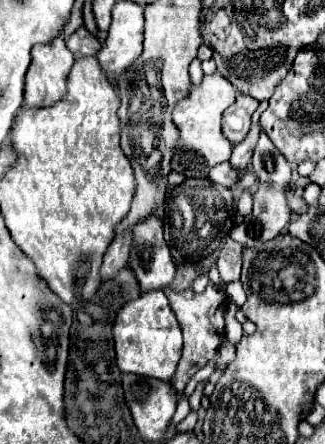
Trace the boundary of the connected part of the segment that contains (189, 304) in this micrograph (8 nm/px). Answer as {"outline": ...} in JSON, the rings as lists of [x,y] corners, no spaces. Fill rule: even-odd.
{"outline":[[[208,284],[206,290],[202,294],[196,294],[194,290],[182,290],[182,292],[174,292],[172,288],[164,288],[166,298],[170,300],[170,308],[182,328],[184,334],[184,348],[182,348],[182,358],[178,362],[178,368],[174,372],[174,376],[170,378],[172,388],[182,394],[184,386],[188,384],[188,380],[202,368],[206,366],[214,354],[216,348],[220,344],[220,338],[224,334],[224,312],[226,312],[226,294],[222,290],[218,290],[216,286]]]}

